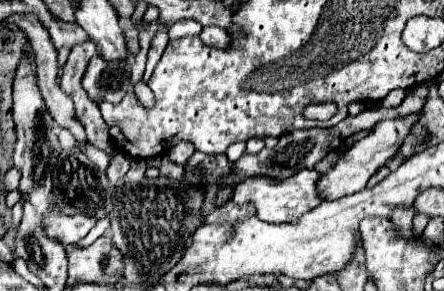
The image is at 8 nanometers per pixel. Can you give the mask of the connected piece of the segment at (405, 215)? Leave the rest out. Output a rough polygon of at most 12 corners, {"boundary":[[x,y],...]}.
{"boundary":[[414,207],[395,210],[392,221],[397,234],[410,237]]}

